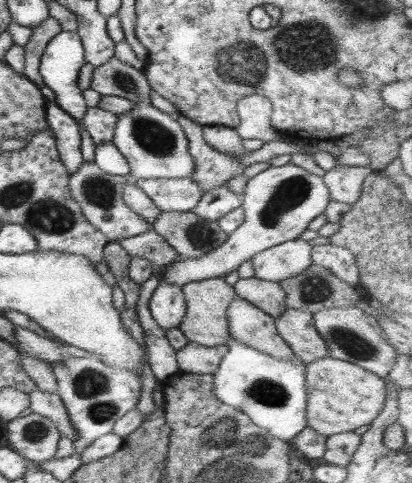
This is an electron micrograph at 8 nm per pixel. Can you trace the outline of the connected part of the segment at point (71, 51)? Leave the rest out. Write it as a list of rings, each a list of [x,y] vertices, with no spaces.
[[[62,31],[56,34],[54,38],[46,45],[40,60],[40,74],[42,75],[44,84],[52,90],[55,95],[55,102],[73,118],[77,119],[81,129],[81,154],[86,163],[94,163],[95,145],[90,136],[83,128],[83,116],[86,113],[86,100],[83,98],[82,89],[78,87],[78,74],[80,68],[85,64],[85,50],[76,31]]]

